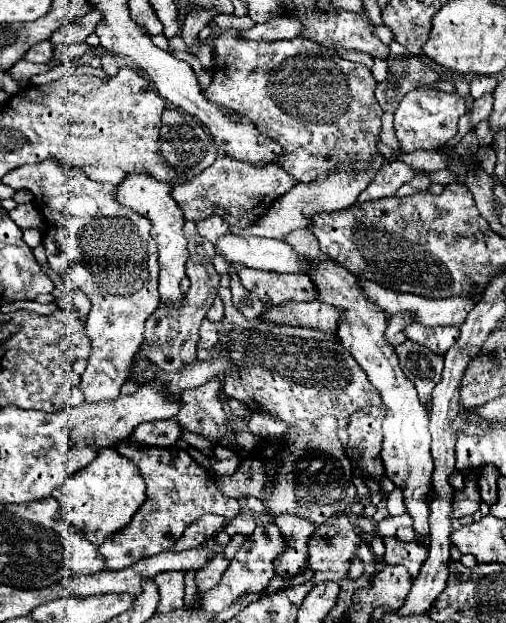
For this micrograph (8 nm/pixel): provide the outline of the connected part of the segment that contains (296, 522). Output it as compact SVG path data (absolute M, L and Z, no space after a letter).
M279 515L275 523L287 539L287 549L275 559L275 571L279 577L289 579L307 567L307 543L317 525L295 515Z

